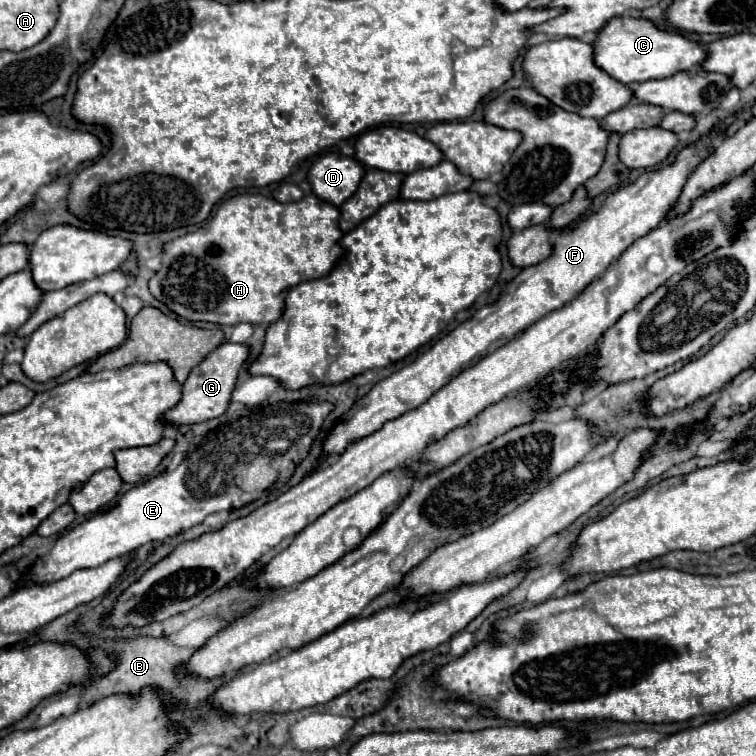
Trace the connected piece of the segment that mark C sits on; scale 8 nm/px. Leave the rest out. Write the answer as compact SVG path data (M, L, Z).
M612 18L594 42L594 62L612 78L624 84L644 82L652 78L666 78L680 70L690 70L708 58L702 42L688 40L686 36L658 28L648 18Z

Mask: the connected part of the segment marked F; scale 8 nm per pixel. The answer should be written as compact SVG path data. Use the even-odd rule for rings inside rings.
M708 136L700 138L698 144L684 148L676 156L676 162L668 168L646 172L638 178L638 182L612 192L598 212L590 214L578 228L560 234L554 240L552 256L534 266L522 268L520 274L506 286L506 290L494 304L480 308L470 320L462 322L456 330L438 340L412 364L374 384L366 396L356 400L346 418L342 418L332 428L330 436L324 442L324 454L328 454L328 458L340 456L352 440L370 436L376 430L380 430L384 422L394 420L406 414L408 410L414 410L416 406L424 404L456 374L460 374L468 366L474 366L480 358L504 346L512 336L526 330L532 322L538 322L542 316L574 300L596 276L602 276L608 270L608 266L616 262L634 240L646 236L666 218L666 212L680 196L686 178L692 174L700 158L708 154L708 142Z

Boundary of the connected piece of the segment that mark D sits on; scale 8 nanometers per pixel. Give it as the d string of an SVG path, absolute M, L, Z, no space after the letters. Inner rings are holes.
M326 154L318 158L308 174L316 196L334 206L342 206L356 192L360 178L364 178L364 166L360 166L356 158L342 154Z

